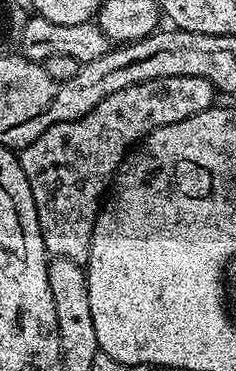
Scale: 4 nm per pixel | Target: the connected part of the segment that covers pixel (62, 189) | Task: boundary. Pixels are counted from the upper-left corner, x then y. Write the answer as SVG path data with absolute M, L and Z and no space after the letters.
M157 78L153 82L141 82L137 86L125 86L117 94L109 94L93 111L76 120L49 126L41 138L34 140L18 153L19 164L25 170L29 190L33 190L33 202L37 206L37 218L43 244L54 259L68 260L86 265L91 249L91 235L100 207L118 173L120 164L129 153L153 130L181 122L193 114L201 114L216 103L217 90L205 78Z

